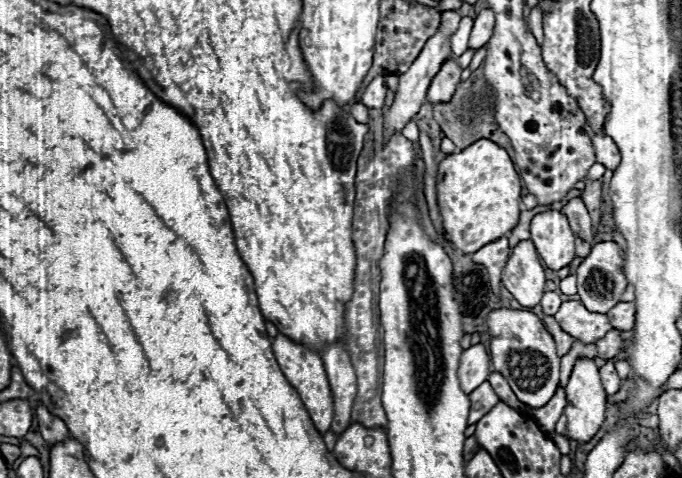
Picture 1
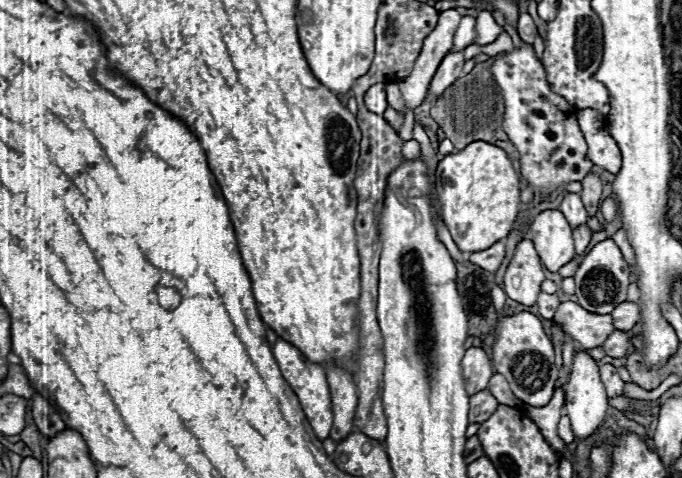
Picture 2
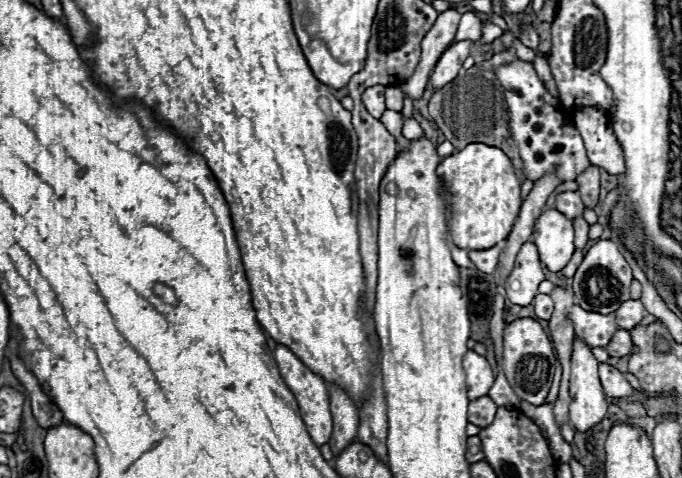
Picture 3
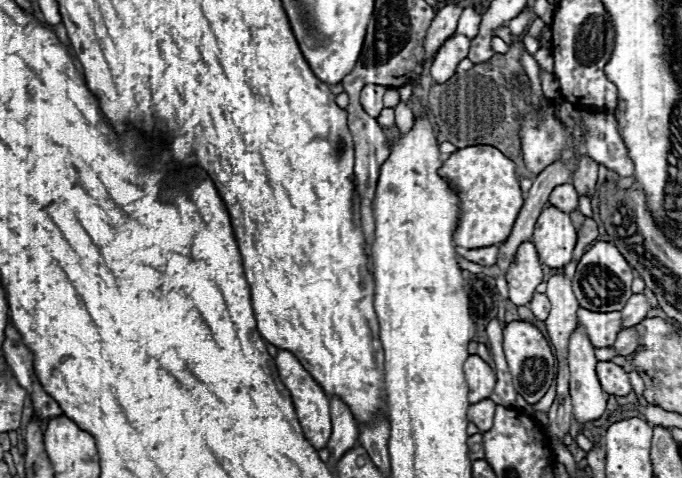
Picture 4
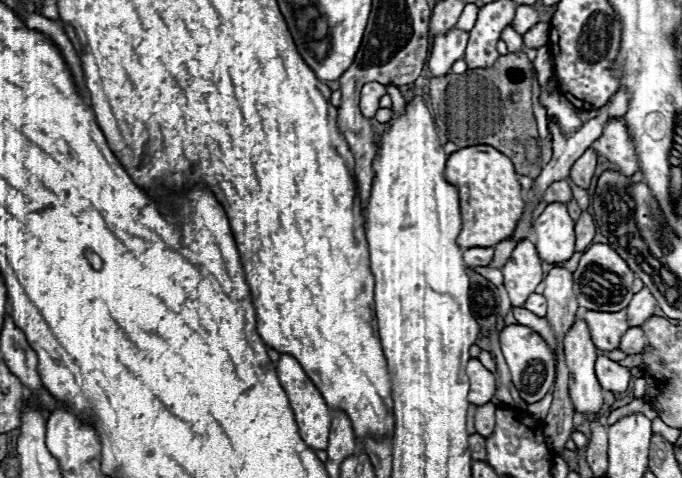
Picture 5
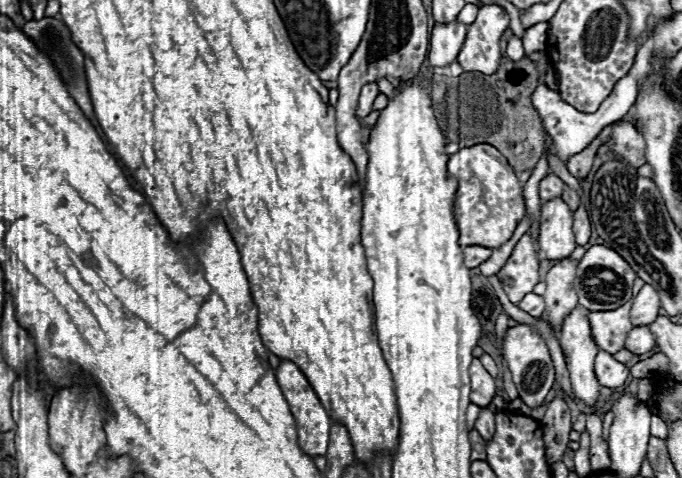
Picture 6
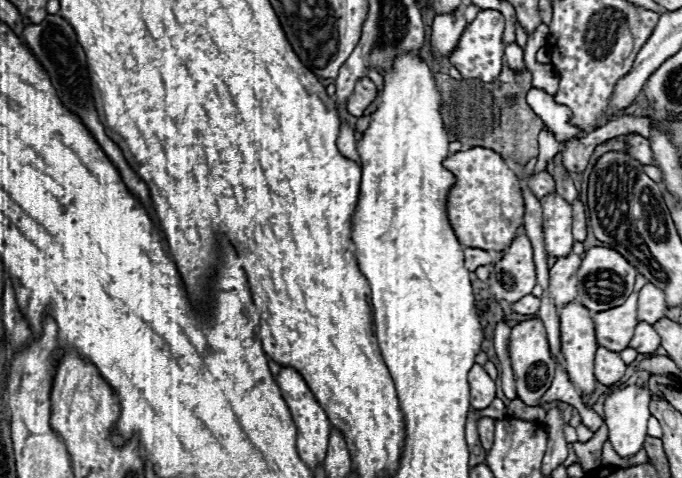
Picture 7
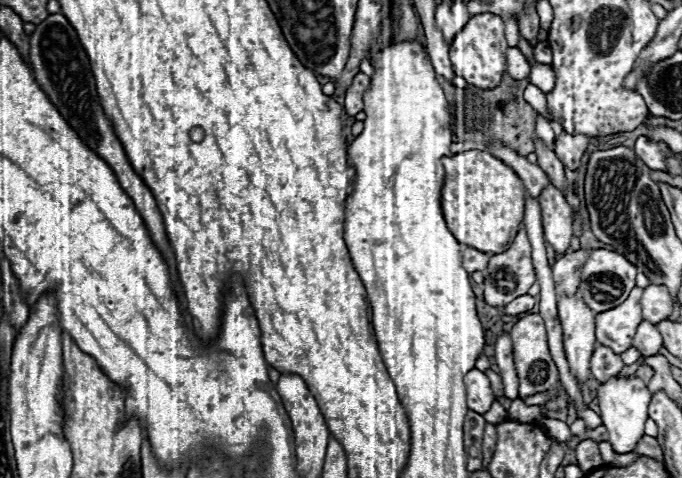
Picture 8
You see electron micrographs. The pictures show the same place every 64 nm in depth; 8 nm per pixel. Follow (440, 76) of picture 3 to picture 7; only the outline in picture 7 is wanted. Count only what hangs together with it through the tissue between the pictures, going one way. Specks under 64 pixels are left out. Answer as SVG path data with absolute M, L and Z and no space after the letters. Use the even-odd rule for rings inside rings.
M458 8L456 12L450 12L450 14L436 14L436 18L432 22L434 52L450 56L450 52L456 48L456 44L462 36L466 24L468 22L464 20L464 10L462 8Z

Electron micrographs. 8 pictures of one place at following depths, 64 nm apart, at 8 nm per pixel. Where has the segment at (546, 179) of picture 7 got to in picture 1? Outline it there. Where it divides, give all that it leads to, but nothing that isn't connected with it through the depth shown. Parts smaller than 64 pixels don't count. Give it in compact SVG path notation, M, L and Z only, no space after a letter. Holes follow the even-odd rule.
M572 198L572 200L568 200L568 204L564 204L562 212L566 214L572 230L576 234L580 234L584 240L592 242L592 222L590 222L584 202L580 198Z

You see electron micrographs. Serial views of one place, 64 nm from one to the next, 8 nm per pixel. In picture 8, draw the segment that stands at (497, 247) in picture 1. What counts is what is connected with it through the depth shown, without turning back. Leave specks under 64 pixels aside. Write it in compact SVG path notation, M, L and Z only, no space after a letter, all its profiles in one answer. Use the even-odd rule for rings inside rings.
M466 248L464 250L464 268L466 268L466 272L472 274L476 270L484 270L486 264L488 264L488 258L490 258L490 254L486 254L486 252Z

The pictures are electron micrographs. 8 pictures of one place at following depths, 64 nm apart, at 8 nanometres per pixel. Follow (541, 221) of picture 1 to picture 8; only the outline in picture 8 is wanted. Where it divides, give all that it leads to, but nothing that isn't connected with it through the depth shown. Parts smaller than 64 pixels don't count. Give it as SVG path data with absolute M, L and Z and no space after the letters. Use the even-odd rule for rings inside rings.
M548 184L538 196L542 208L544 236L558 254L564 254L572 238L572 208L558 188Z

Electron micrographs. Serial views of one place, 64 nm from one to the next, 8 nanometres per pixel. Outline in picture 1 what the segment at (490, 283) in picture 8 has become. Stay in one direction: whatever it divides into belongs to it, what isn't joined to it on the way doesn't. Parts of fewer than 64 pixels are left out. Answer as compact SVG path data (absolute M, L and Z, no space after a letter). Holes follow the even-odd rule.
M530 240L518 242L502 272L502 286L526 308L534 308L544 294L544 268Z

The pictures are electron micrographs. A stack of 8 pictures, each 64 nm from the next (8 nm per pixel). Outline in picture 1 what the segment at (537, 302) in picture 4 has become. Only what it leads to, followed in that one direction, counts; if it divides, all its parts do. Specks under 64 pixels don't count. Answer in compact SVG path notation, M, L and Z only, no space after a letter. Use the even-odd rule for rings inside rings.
M544 292L542 300L540 300L542 312L548 316L554 316L556 308L560 308L560 304L562 304L562 300L560 300L560 294L556 294L556 292Z

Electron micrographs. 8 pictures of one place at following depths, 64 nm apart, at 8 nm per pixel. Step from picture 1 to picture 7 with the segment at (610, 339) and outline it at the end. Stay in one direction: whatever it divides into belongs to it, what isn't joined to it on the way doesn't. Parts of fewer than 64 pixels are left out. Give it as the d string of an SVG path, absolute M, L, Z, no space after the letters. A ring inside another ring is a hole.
M638 322L636 332L630 340L630 348L634 348L638 354L654 354L658 350L658 346L660 346L660 336L652 328L652 324Z

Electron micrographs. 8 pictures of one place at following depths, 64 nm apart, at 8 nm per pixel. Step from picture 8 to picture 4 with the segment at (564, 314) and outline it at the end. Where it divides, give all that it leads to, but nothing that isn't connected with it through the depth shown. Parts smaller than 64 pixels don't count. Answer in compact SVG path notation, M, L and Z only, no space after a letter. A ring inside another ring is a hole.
M576 328L568 344L570 366L570 396L574 402L574 418L578 422L592 422L606 410L606 398L596 378L594 346L584 328Z

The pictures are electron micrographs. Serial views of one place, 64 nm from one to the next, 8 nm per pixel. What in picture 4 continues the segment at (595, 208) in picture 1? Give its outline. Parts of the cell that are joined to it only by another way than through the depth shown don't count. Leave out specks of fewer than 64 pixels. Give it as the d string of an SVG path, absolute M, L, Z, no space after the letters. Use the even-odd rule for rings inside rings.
M582 156L578 168L572 174L572 184L578 190L578 194L588 196L596 186L596 176L598 176L598 164L592 158Z

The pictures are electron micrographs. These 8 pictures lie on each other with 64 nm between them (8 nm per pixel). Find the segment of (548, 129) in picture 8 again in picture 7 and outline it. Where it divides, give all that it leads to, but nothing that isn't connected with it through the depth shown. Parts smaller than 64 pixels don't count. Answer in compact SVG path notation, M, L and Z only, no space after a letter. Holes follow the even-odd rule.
M542 128L542 132L538 134L538 144L540 144L540 154L538 154L536 170L544 170L546 160L554 158L560 152L560 142L552 136L552 132L548 132L548 128Z

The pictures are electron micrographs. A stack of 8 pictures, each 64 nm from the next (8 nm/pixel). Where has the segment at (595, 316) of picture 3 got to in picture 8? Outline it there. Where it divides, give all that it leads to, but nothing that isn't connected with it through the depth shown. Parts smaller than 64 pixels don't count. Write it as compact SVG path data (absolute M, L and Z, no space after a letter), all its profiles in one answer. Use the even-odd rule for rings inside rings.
M634 288L624 304L596 314L596 340L616 354L626 352L632 346L632 336L642 320L642 288Z

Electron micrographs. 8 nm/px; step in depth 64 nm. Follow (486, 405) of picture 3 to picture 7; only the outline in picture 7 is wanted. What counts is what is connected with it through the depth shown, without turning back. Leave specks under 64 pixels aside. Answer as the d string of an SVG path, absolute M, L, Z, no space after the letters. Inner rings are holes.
M482 418L480 424L478 424L478 432L480 432L482 448L488 452L488 448L492 448L492 442L494 442L494 420Z

